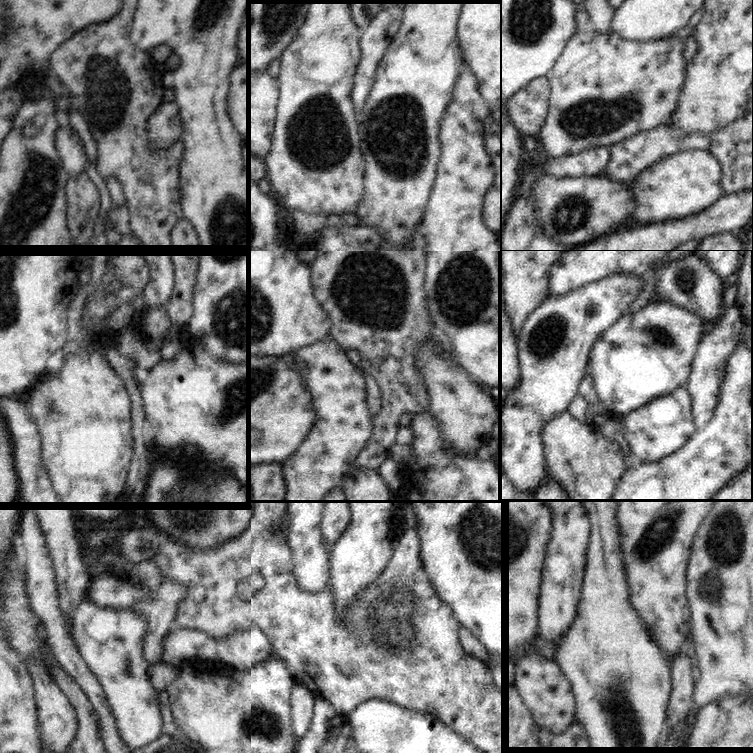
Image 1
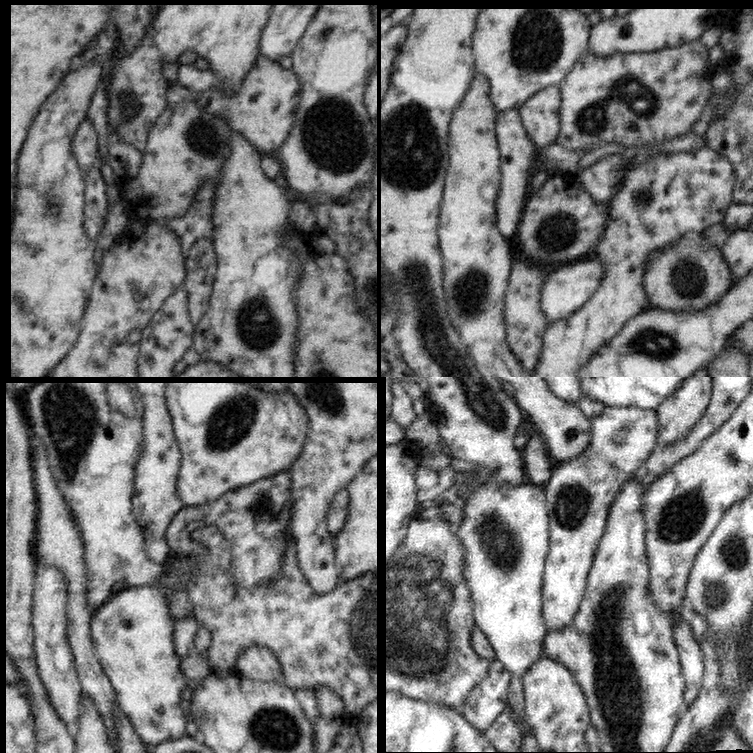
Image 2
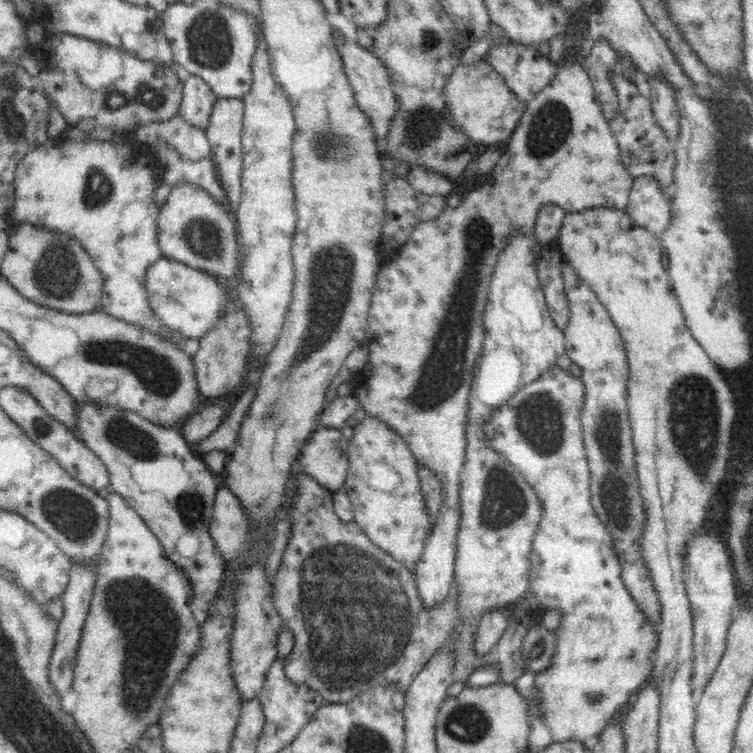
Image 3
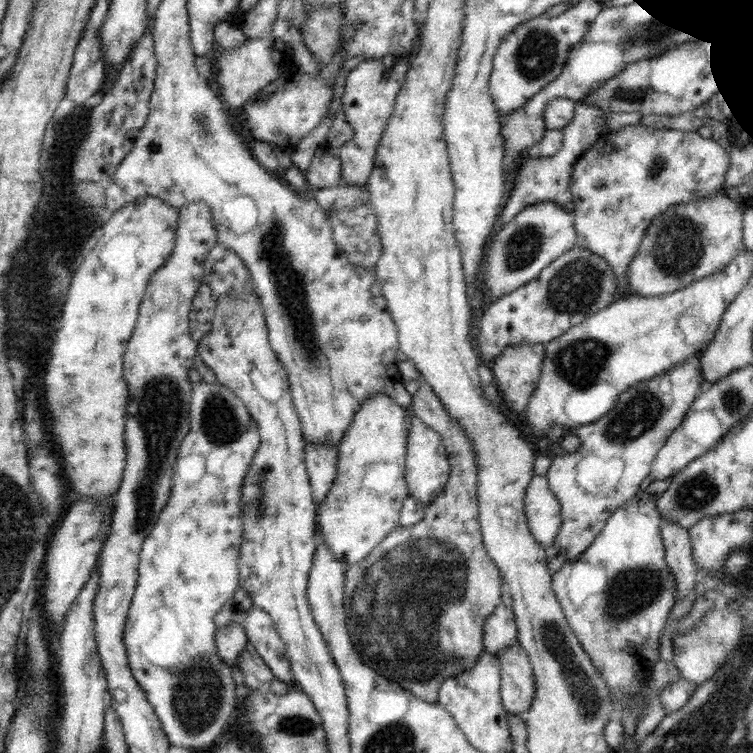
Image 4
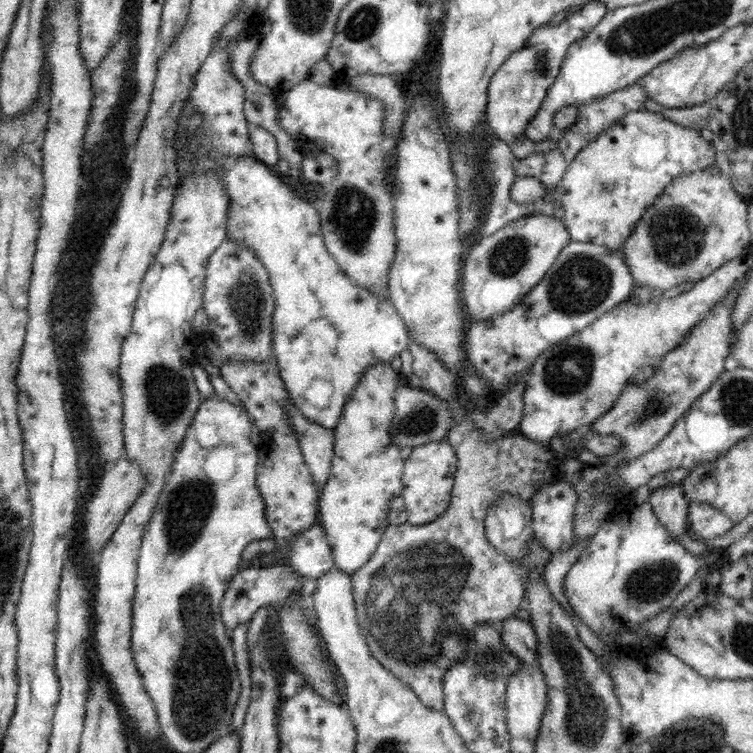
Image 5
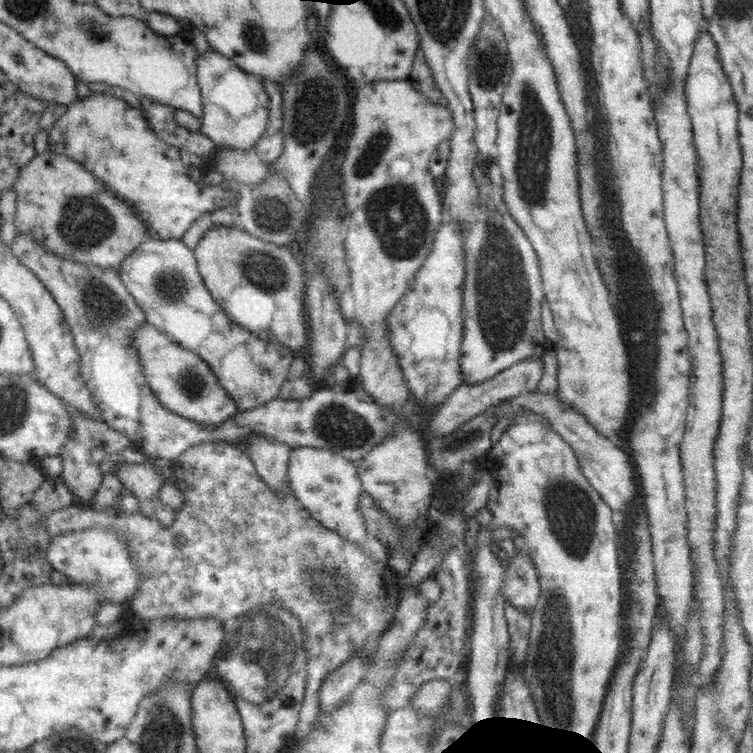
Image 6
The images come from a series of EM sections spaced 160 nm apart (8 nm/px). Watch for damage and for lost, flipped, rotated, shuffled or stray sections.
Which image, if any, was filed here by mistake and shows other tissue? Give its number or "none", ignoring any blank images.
none

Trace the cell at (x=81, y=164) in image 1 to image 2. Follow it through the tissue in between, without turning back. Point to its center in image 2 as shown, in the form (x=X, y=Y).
(x=84, y=145)

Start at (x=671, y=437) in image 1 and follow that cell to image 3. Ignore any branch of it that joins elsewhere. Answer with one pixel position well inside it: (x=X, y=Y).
(x=5, y=363)

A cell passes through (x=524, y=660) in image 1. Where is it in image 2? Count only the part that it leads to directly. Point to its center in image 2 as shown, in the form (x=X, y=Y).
(x=556, y=708)

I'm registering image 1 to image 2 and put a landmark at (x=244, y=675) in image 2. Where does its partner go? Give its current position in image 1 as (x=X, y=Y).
(x=238, y=676)

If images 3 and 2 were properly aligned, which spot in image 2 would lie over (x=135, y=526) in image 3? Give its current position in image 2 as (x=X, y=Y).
(x=630, y=517)

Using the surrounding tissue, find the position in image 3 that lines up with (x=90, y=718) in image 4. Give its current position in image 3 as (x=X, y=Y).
(x=666, y=721)

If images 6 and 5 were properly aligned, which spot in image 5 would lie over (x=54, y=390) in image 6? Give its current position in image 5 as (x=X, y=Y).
(x=700, y=393)

